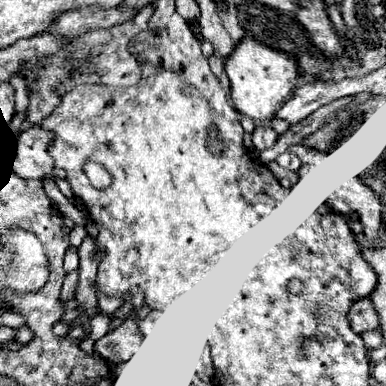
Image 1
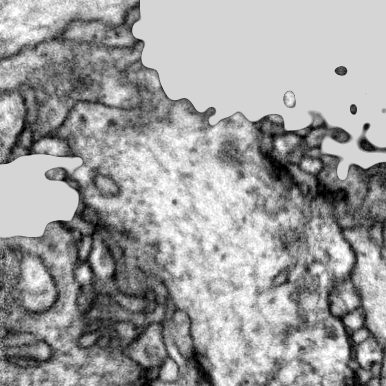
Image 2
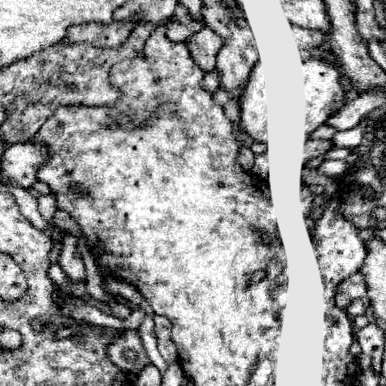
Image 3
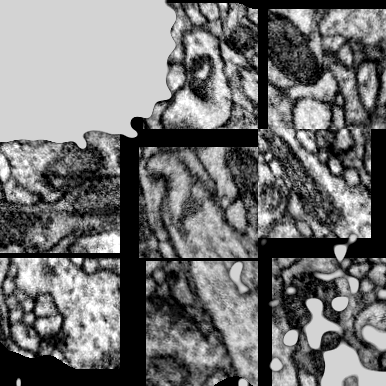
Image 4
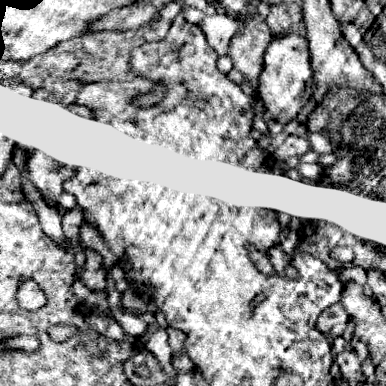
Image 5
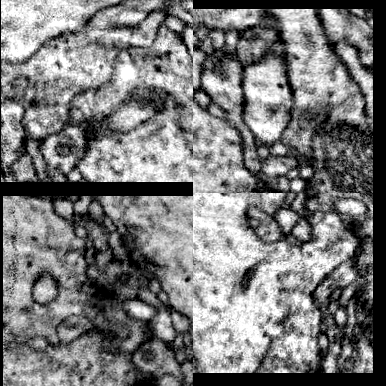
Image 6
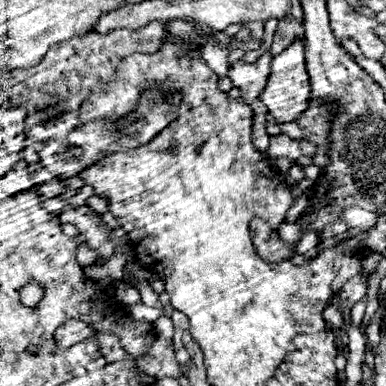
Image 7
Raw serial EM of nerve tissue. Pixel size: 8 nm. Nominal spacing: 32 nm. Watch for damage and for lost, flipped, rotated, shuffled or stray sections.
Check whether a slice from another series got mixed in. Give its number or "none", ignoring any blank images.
4

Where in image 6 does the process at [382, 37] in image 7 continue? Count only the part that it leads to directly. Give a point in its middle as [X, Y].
[345, 28]

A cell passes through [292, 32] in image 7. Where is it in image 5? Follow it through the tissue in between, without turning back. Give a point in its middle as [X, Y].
[283, 17]

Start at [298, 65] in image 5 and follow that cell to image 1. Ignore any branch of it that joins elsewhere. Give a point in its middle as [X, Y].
[260, 76]

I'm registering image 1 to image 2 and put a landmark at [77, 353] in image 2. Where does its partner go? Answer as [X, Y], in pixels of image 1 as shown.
[51, 340]

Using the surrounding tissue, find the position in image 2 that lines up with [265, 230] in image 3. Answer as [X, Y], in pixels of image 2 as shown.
[283, 233]

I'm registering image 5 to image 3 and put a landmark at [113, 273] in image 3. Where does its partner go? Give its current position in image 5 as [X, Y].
[133, 288]

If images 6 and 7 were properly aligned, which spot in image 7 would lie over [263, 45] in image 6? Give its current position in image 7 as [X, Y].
[293, 35]

